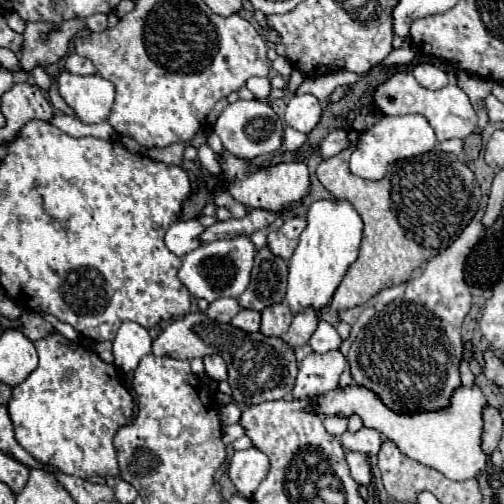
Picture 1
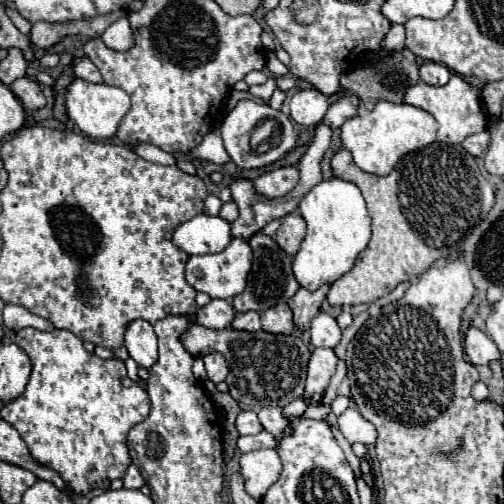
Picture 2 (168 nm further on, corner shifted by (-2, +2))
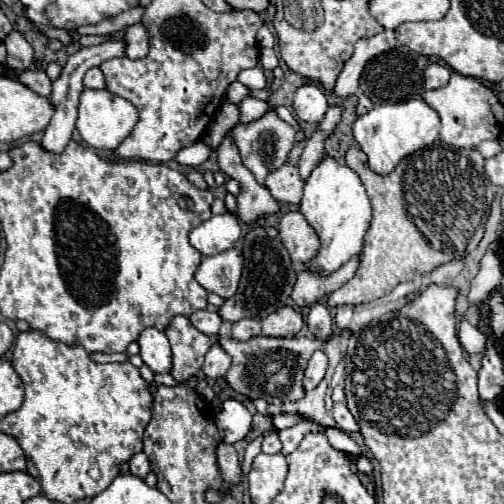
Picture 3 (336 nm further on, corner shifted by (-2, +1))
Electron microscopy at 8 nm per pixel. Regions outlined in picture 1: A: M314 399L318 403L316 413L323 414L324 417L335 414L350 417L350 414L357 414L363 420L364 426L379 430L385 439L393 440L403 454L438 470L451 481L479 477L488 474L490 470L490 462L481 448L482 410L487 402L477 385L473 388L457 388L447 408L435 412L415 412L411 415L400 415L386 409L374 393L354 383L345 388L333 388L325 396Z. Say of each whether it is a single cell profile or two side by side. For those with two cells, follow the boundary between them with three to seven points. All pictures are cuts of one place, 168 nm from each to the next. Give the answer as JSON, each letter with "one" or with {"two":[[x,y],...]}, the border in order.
{"A":"one"}

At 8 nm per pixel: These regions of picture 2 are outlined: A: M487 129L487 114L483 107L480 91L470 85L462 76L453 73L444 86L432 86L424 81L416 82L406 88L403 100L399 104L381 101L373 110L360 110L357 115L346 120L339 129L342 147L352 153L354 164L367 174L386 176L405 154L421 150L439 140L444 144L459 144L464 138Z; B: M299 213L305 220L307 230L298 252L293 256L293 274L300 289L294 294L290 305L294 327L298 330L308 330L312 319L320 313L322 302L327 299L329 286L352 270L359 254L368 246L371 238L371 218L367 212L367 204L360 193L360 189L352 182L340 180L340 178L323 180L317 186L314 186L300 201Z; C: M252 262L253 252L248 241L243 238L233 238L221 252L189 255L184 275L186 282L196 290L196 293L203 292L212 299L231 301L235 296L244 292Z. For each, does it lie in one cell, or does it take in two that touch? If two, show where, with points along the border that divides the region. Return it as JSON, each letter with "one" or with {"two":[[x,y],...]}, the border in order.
{"A":{"two":[[401,103],[409,103],[427,111],[437,123],[436,137],[438,139]]},"B":{"two":[[328,287],[325,284],[320,285],[312,291],[304,287],[300,288]]},"C":"one"}

